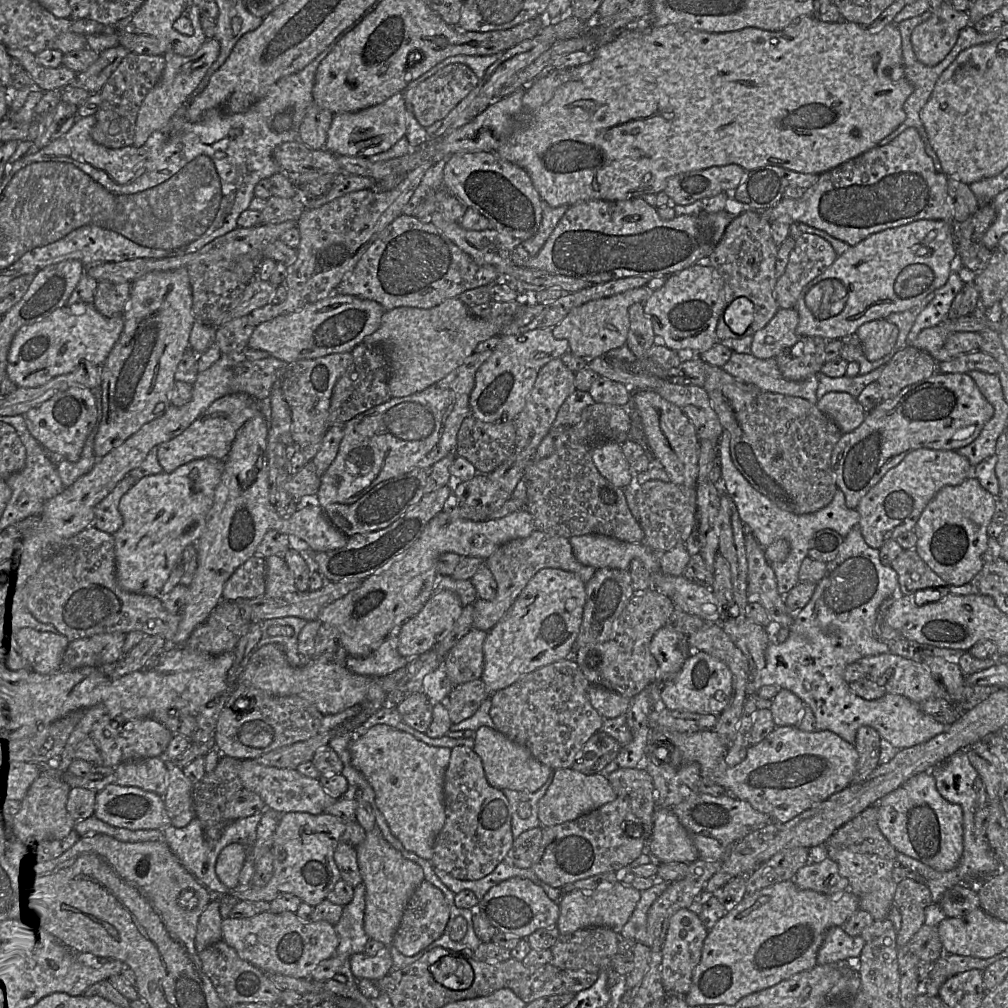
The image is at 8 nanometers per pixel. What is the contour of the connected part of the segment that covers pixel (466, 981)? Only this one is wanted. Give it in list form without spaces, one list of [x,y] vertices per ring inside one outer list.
[[[444,956],[431,965],[430,972],[442,986],[451,990],[469,988],[474,980],[474,971],[467,960],[459,956]]]

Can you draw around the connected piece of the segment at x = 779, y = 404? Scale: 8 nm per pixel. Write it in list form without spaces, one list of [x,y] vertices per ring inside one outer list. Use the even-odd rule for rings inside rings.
[[[706,362],[703,388],[729,433],[733,464],[754,489],[796,515],[814,513],[832,501],[838,487],[831,456],[843,433],[816,405],[800,397],[763,392]]]

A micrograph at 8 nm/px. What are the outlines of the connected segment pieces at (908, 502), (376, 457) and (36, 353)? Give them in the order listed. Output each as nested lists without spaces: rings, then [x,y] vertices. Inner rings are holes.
[[[921,448],[910,452],[860,500],[856,509],[865,542],[880,549],[886,542],[913,530],[927,504],[942,488],[961,484],[973,477],[973,472],[974,467],[968,459],[956,450]]]
[[[492,350],[474,352],[458,368],[428,388],[409,396],[391,397],[387,402],[377,405],[345,423],[338,453],[321,477],[321,485],[314,502],[323,509],[334,503],[352,504],[384,481],[415,469],[428,468],[448,454],[456,453],[459,429],[464,419],[472,414],[469,399],[475,386],[476,372],[490,358],[492,352]]]
[[[78,303],[56,309],[46,318],[23,326],[15,334],[7,358],[7,377],[18,387],[31,388],[70,373],[82,363],[102,366],[123,327],[123,315],[105,317],[92,304]]]

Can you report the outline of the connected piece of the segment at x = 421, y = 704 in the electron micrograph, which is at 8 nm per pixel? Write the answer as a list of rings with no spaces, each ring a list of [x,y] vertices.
[[[423,691],[411,694],[397,706],[404,722],[422,733],[432,723],[433,708],[434,703]]]

